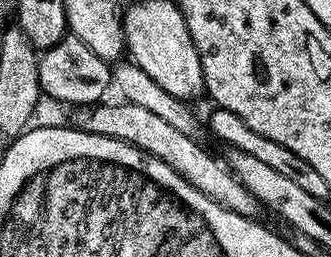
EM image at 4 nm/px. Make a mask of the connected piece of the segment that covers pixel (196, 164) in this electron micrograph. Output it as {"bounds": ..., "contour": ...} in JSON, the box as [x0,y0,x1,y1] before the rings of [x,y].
{"bounds":[73,101,264,220],"contour":[[[118,101],[115,107],[106,107],[107,105],[94,105],[89,109],[78,109],[73,113],[73,126],[80,128],[85,133],[96,133],[104,137],[119,139],[125,143],[131,143],[133,147],[139,149],[147,155],[154,155],[160,161],[172,165],[188,185],[200,189],[204,197],[216,201],[224,209],[232,213],[240,213],[244,217],[257,220],[260,213],[263,214],[264,208],[262,202],[248,189],[244,187],[241,181],[234,175],[229,166],[222,164],[208,151],[202,148],[203,144],[192,137],[184,137],[184,133],[179,133],[173,127],[168,125],[156,113],[151,113],[149,109],[144,109],[140,105],[132,105],[125,101]]]}

